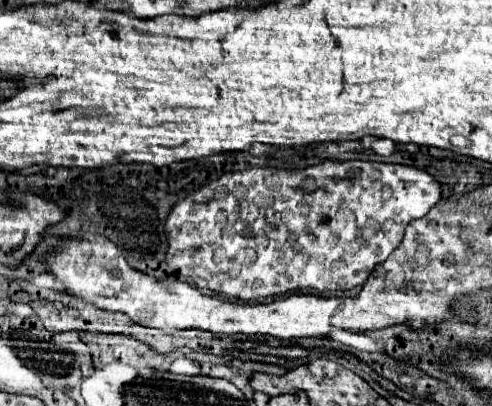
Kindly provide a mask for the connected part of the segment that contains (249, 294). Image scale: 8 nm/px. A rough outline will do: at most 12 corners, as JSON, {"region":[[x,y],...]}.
{"region":[[325,161],[173,207],[167,263],[225,299],[347,291],[441,187]]}

